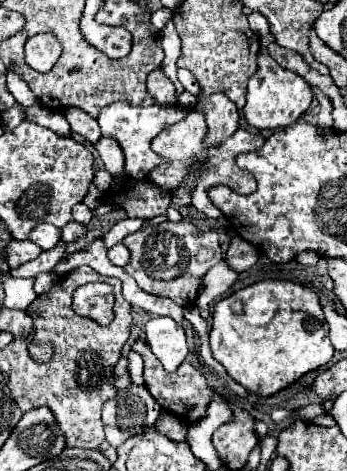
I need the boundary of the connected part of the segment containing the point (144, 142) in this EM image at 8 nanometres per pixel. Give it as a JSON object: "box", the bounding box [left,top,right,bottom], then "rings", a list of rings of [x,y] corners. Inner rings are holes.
{"box":[98,103,190,181],"rings":[[[112,103],[108,107],[102,109],[102,113],[98,115],[98,125],[102,129],[104,137],[112,137],[118,141],[118,145],[124,151],[126,157],[126,175],[134,181],[144,181],[150,171],[160,163],[160,157],[150,149],[152,139],[166,129],[168,125],[182,121],[190,111],[180,107],[180,105],[172,105],[172,107],[160,107],[160,105],[150,105],[150,107],[134,107],[128,103]]]}

